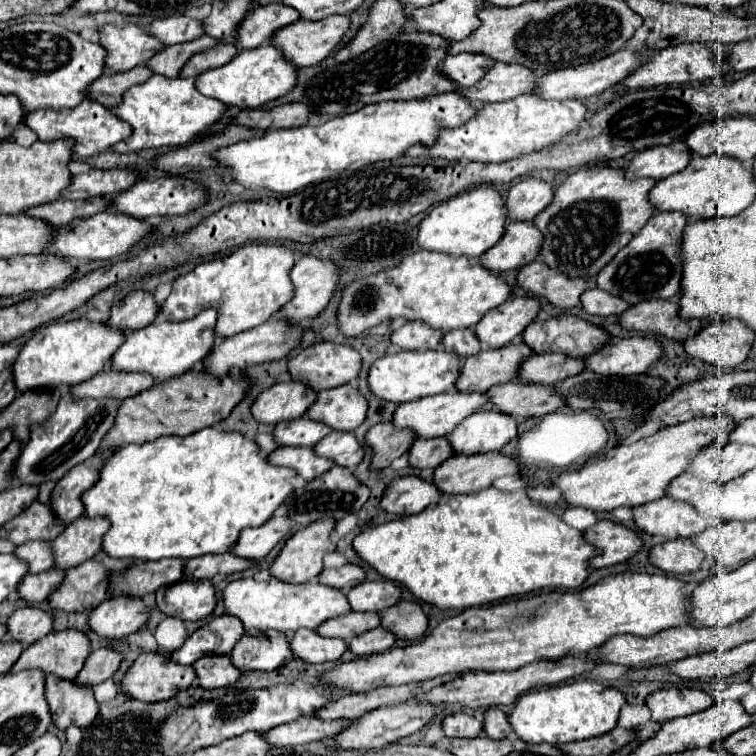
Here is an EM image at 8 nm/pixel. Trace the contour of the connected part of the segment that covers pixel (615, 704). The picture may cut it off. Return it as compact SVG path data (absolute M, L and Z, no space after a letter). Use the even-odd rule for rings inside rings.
M574 682L564 686L550 686L524 694L516 708L508 714L508 722L514 734L528 744L566 744L586 740L610 732L618 722L618 712L626 704L622 692L606 688L600 682Z

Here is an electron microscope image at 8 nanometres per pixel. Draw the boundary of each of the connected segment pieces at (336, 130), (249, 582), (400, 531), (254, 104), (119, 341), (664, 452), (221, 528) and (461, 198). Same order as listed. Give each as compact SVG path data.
M456 92L448 94L438 94L426 100L410 100L410 102L380 102L380 104L370 104L364 106L358 112L346 114L346 116L336 116L320 126L304 124L300 128L288 128L288 130L270 130L264 136L256 136L238 144L232 144L224 150L216 150L214 160L218 170L232 170L230 180L242 184L248 190L272 190L278 194L296 194L298 190L303 190L308 186L319 184L324 180L336 179L343 172L359 172L363 166L380 162L380 160L392 160L404 154L406 148L412 144L434 144L440 128L456 128L462 126L466 120L472 118L476 108L466 102L466 98L460 98Z
M274 576L266 582L256 582L254 578L240 578L230 582L224 590L224 604L226 612L240 618L244 628L250 632L264 632L270 628L282 632L296 632L298 628L318 628L324 620L348 614L352 610L342 590L324 586L316 580L306 584L286 584Z
M486 488L480 494L472 496L452 496L446 504L428 506L420 514L402 516L360 532L354 538L354 550L378 574L402 584L422 602L442 610L484 606L540 588L580 588L590 574L590 560L594 554L600 554L596 546L584 540L582 530L568 526L548 506L528 498L524 488L516 492Z
M264 44L254 50L244 50L232 62L216 68L216 70L206 70L196 78L196 88L200 94L208 98L216 98L228 106L238 106L238 108L260 108L284 94L288 94L296 84L296 66L280 54L270 44Z
M60 320L40 326L36 334L24 344L18 360L14 362L14 382L18 392L24 390L50 390L50 388L66 388L80 384L94 374L102 372L108 364L108 358L124 344L124 330L112 328L104 322L88 322L88 320Z
M712 416L712 418L694 418L676 426L666 426L654 436L642 438L634 444L620 444L618 450L612 450L608 458L592 460L580 470L564 472L556 486L564 492L564 500L570 506L584 506L596 512L614 510L618 506L642 506L664 496L668 482L678 478L692 458L720 438L722 444L728 442L730 432L736 428L732 416Z
M204 428L188 436L160 436L140 446L124 446L106 460L100 480L84 492L82 502L88 516L106 516L112 526L104 536L102 550L112 558L160 560L196 558L204 554L230 552L238 542L240 530L262 526L274 510L292 494L290 478L296 470L272 466L258 454L258 444L240 432Z
M476 186L458 196L440 202L432 212L420 222L418 244L424 250L432 252L448 252L454 256L466 254L470 258L480 258L488 252L506 232L508 214L504 206L504 198L490 186Z

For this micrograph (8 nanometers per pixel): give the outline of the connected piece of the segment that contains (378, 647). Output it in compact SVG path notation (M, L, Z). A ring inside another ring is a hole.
M378 626L376 630L370 630L366 634L352 638L348 646L356 656L366 656L366 654L370 656L370 654L380 654L380 652L390 650L394 642L396 642L396 636L390 630Z

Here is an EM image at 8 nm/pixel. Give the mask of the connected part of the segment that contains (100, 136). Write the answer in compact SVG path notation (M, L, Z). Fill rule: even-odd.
M84 100L80 106L72 110L34 110L24 116L24 124L32 128L32 132L38 136L38 140L56 140L56 138L74 138L72 154L86 160L102 150L112 148L116 142L128 138L132 134L132 128L128 122L114 116L108 108L94 100Z

